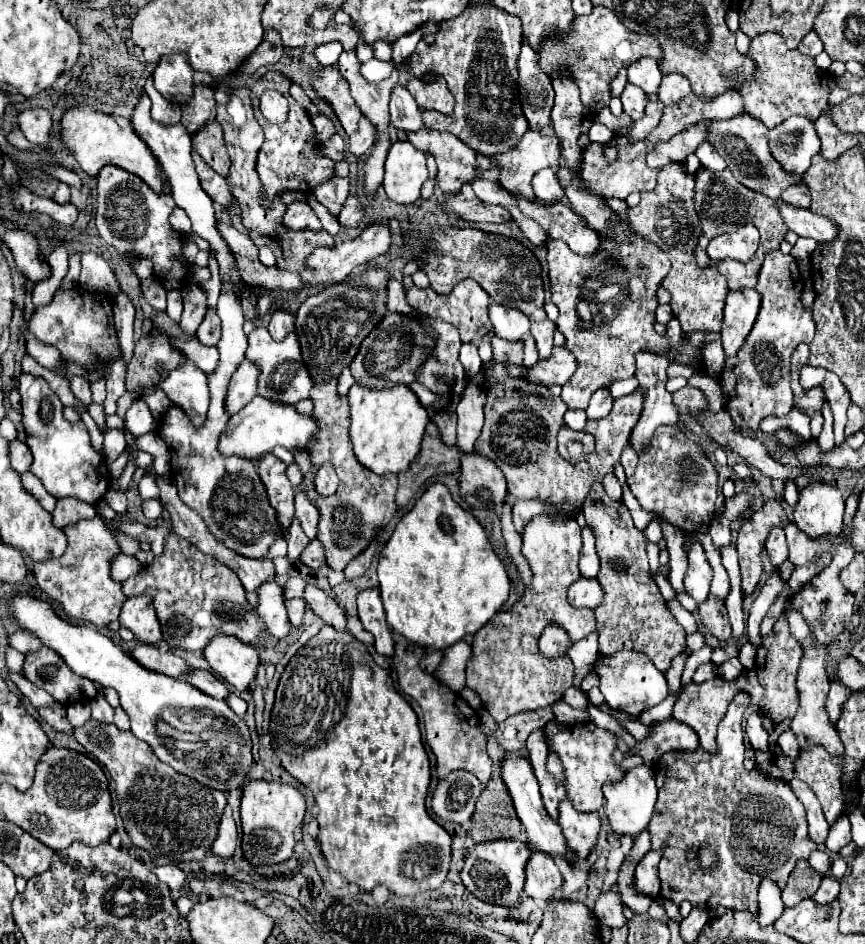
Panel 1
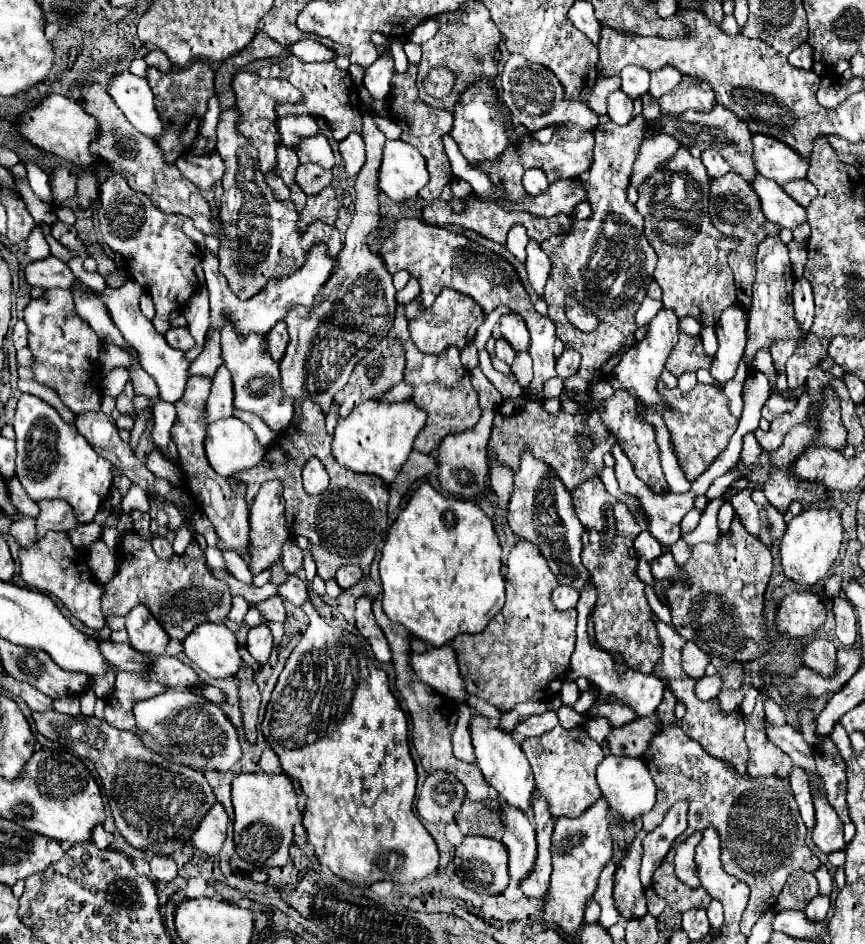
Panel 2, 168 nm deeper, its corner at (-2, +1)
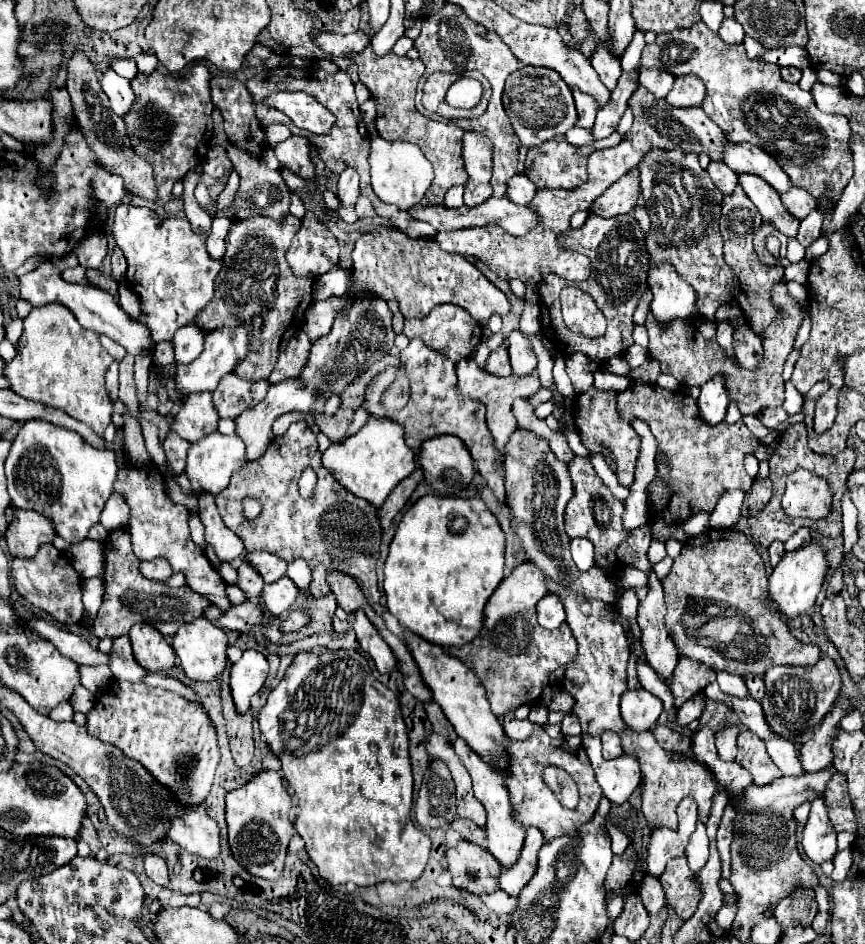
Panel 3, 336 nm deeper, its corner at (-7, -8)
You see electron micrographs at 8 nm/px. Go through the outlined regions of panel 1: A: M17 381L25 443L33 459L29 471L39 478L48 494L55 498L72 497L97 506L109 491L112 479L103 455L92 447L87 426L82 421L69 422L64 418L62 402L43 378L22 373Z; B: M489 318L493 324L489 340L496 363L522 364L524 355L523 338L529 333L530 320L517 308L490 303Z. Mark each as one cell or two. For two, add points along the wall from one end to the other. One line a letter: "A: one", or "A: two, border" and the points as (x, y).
A: one
B: two, border (492, 335), (498, 335), (504, 339), (522, 341)

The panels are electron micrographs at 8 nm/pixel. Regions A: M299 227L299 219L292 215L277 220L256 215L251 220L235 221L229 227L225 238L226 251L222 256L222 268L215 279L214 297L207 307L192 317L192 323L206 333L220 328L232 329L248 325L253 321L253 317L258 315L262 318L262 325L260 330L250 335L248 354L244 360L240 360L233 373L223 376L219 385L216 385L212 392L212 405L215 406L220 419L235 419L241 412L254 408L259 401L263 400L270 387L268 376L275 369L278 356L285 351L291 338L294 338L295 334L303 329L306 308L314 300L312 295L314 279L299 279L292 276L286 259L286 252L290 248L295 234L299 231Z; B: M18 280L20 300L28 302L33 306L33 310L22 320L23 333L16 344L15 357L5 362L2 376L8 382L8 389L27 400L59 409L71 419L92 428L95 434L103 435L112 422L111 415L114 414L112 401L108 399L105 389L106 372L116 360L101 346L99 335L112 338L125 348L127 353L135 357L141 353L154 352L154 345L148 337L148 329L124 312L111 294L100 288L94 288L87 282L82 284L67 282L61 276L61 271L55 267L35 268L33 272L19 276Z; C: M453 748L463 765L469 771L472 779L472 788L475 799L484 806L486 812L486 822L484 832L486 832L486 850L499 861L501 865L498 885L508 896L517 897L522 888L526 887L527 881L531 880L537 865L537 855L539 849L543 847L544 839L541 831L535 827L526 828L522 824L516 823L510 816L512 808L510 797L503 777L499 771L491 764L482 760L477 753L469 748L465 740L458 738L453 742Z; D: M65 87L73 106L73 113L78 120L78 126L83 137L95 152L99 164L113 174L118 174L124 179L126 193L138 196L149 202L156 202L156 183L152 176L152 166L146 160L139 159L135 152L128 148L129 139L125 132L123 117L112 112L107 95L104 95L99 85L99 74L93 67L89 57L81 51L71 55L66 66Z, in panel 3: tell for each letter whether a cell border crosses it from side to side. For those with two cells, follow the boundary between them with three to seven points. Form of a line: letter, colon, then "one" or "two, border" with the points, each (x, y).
A: two, border (233, 373), (241, 378), (252, 381), (262, 378), (267, 379)
B: two, border (33, 307), (42, 306), (49, 302), (58, 303), (64, 306), (81, 326), (99, 334)
C: two, border (526, 829), (518, 856), (512, 863), (506, 866), (502, 865)
D: one

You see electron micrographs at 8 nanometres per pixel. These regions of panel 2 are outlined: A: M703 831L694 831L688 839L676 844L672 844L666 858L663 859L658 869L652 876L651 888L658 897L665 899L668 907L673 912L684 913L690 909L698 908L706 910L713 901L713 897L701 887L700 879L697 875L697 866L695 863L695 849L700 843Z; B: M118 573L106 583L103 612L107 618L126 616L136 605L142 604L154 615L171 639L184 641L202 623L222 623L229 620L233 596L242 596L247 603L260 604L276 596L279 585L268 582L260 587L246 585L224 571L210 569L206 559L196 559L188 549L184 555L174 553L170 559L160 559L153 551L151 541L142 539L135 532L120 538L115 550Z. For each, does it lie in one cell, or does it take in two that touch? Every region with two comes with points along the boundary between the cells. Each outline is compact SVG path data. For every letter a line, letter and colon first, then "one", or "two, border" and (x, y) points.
A: two, border (675, 844), (675, 874), (689, 886), (700, 887)
B: two, border (211, 569), (210, 571), (213, 574), (228, 584), (229, 591), (233, 595)

